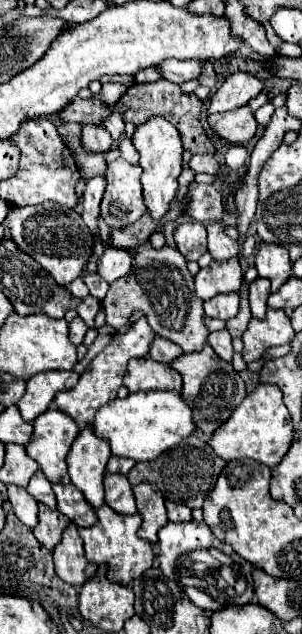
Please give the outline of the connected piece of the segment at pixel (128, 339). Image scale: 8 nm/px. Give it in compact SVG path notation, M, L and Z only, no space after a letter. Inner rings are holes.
M139 318L139 320L131 326L129 332L125 332L125 334L119 334L119 332L117 332L117 334L111 338L111 342L105 346L105 350L99 352L99 354L89 362L89 366L87 366L85 372L81 374L77 386L71 388L71 390L67 390L67 392L63 392L63 394L57 394L57 396L55 396L55 402L53 402L53 404L57 406L57 410L69 414L77 424L91 424L93 418L95 418L95 414L99 412L99 408L117 398L117 390L119 390L121 384L123 384L123 374L125 374L127 362L129 362L131 358L143 358L143 356L147 356L149 344L151 344L153 336L155 336L155 332L151 330L151 326L147 324L145 318Z

